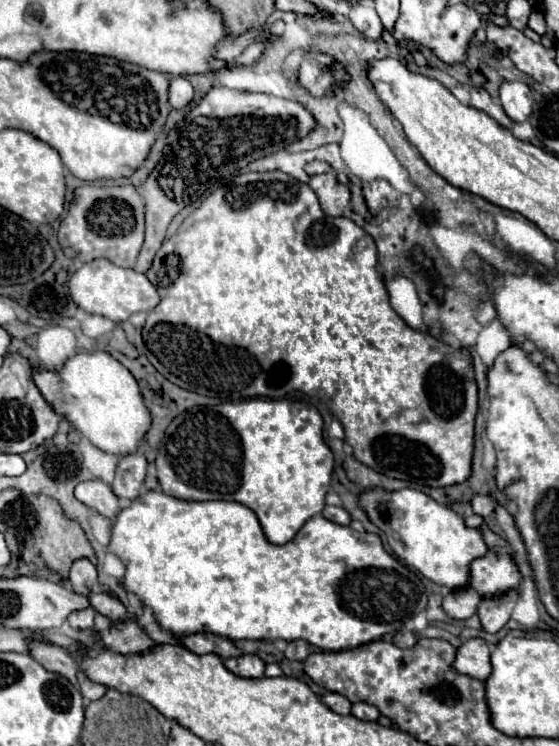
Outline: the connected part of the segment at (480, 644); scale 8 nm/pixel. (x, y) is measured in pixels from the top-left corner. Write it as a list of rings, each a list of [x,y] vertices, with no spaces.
[[[469,639],[457,649],[457,657],[453,663],[455,671],[461,675],[469,675],[479,681],[487,681],[491,675],[491,647],[483,639]]]

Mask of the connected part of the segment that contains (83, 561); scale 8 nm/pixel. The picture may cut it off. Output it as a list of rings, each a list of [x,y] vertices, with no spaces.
[[[87,557],[75,559],[75,563],[71,565],[71,571],[69,571],[69,581],[71,581],[75,593],[87,595],[89,589],[91,589],[91,585],[97,581],[97,569],[95,569],[95,565]]]

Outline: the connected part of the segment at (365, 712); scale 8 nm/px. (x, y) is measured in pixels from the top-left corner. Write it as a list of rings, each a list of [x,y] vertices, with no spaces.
[[[355,703],[353,705],[353,711],[351,711],[357,719],[361,719],[361,721],[377,721],[379,719],[379,709],[375,707],[375,705],[371,705],[371,703]]]

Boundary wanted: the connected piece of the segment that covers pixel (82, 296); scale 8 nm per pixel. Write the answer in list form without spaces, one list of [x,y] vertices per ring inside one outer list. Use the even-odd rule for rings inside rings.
[[[95,259],[77,269],[69,281],[73,301],[87,313],[103,315],[115,323],[127,321],[137,311],[151,311],[159,303],[159,293],[151,281],[133,269],[117,267],[107,259]]]

